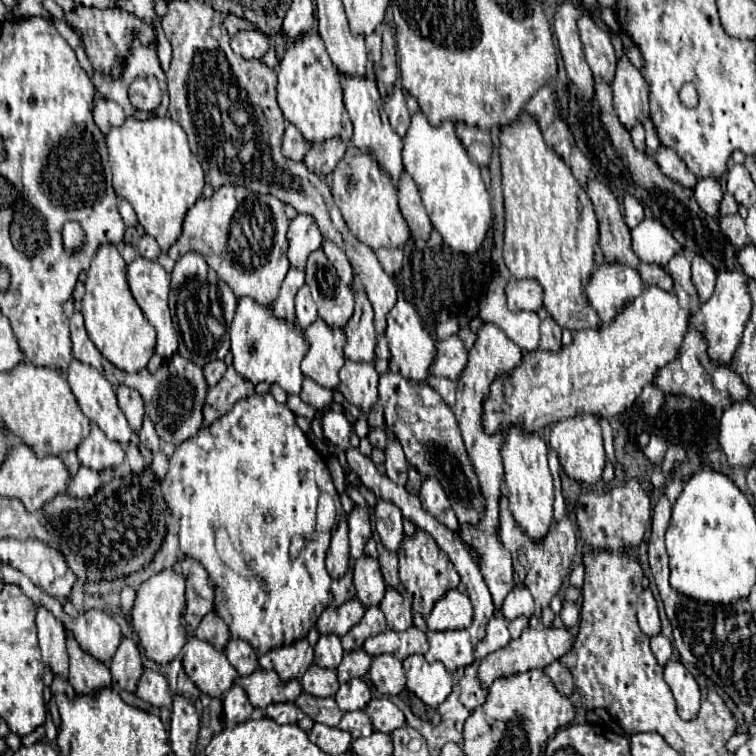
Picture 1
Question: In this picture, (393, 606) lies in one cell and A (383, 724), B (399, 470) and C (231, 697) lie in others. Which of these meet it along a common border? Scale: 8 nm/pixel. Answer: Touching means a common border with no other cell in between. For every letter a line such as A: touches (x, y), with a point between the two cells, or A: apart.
A: apart
B: apart
C: apart

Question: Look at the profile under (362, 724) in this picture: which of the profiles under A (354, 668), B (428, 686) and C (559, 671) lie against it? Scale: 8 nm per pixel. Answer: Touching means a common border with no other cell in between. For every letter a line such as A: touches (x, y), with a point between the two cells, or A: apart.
A: apart
B: apart
C: apart

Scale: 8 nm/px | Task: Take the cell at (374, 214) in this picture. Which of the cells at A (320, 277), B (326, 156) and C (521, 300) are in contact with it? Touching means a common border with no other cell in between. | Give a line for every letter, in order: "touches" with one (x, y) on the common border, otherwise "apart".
A: apart
B: touches (340, 158)
C: apart

